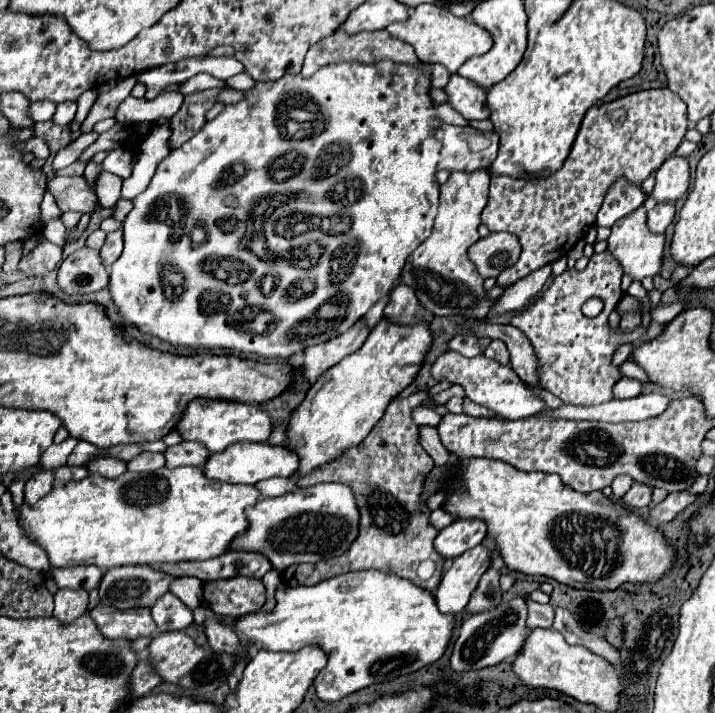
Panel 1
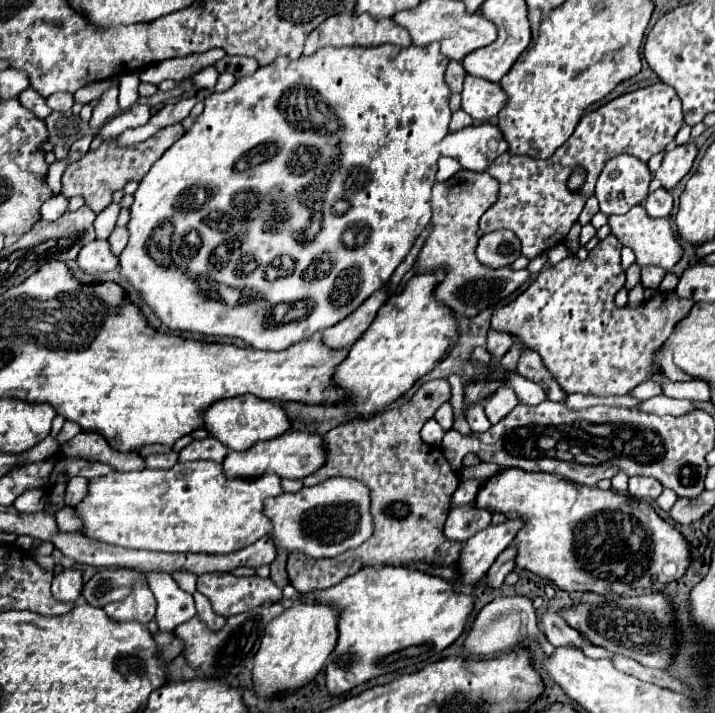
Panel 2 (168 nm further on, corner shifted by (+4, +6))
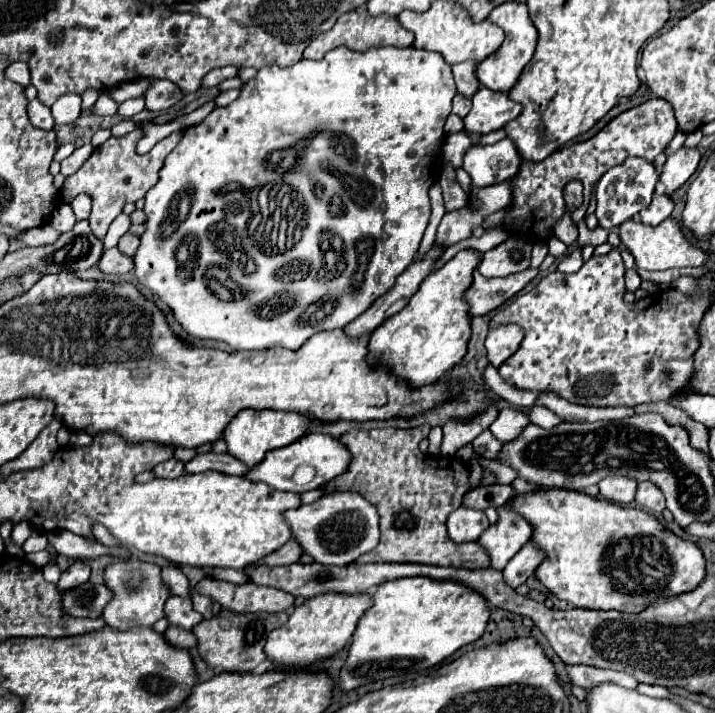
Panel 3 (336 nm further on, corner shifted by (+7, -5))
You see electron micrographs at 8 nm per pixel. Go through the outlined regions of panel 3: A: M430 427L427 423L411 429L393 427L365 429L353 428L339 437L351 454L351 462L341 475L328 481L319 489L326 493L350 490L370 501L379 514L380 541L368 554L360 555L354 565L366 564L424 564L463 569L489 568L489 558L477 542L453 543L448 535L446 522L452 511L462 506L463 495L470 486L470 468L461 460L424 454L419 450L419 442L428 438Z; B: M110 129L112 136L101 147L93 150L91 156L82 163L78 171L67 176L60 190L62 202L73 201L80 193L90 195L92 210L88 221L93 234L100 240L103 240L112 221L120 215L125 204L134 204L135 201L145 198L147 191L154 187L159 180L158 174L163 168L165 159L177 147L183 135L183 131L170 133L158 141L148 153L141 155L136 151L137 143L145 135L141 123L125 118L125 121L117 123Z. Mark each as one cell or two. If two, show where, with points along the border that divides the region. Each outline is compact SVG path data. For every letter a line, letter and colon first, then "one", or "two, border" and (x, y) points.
A: one
B: two, border (141, 129), (137, 128), (124, 135), (112, 136)

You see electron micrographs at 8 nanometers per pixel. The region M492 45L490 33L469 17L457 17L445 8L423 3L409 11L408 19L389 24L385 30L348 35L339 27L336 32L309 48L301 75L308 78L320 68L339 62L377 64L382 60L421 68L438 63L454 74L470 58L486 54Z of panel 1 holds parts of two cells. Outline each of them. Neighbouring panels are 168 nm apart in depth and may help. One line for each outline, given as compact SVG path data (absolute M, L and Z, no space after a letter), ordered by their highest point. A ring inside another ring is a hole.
M427 3L411 9L408 19L389 24L386 30L392 37L411 44L420 62L430 67L442 64L451 74L458 73L458 69L470 58L486 54L493 45L490 33L469 17L457 17L445 8Z
M339 27L336 32L330 34L327 38L316 42L314 46L309 48L301 68L301 75L304 76L304 78L308 78L318 72L320 68L339 62L377 64L377 62L381 62L382 60L389 60L410 67L424 68L425 66L425 64L420 62L418 57L416 57L411 44L392 37L386 29L348 35L348 33L344 32L342 27Z

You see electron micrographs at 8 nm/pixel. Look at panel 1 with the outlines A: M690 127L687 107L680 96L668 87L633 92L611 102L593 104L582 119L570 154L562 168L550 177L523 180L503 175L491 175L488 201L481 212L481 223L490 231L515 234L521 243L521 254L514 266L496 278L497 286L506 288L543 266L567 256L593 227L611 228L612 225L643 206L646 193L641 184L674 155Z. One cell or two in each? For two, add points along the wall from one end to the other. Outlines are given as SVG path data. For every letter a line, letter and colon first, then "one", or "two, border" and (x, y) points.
A: two, border (639, 185), (628, 182), (623, 177), (620, 177), (605, 194), (595, 215), (595, 225)

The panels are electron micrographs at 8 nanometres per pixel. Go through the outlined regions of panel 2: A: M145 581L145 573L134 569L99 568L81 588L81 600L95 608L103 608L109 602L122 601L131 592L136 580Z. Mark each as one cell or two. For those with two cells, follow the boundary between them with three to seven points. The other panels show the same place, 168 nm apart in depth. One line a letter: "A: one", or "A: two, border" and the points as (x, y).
A: one

